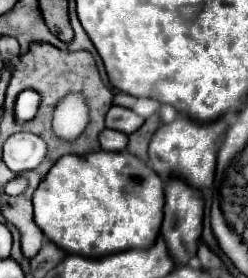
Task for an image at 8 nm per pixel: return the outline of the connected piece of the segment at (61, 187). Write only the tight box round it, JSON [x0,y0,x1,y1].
[33,151,165,257]

